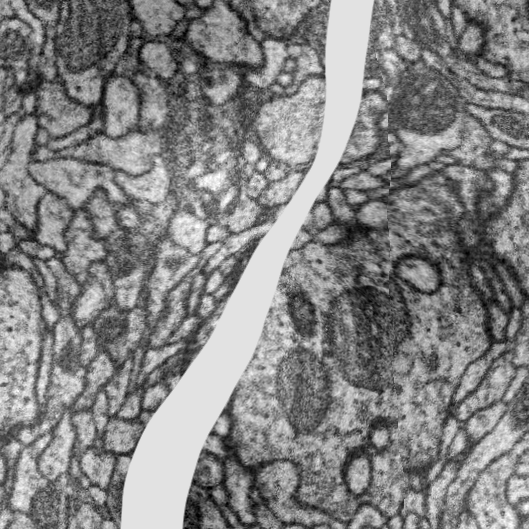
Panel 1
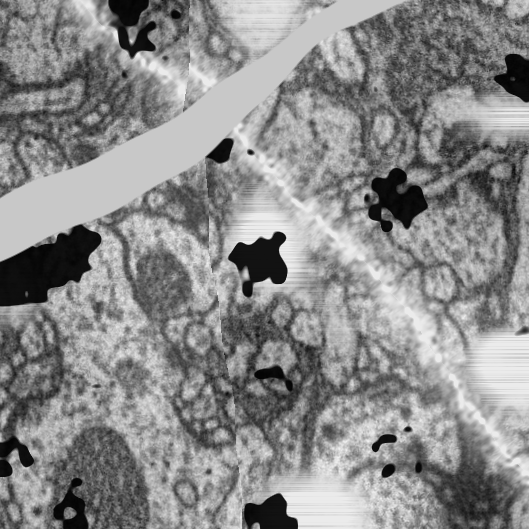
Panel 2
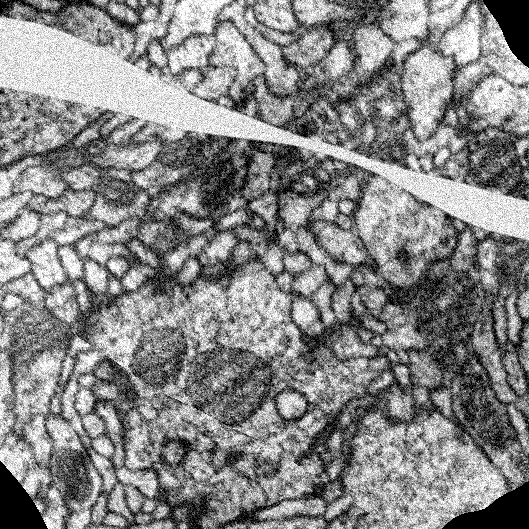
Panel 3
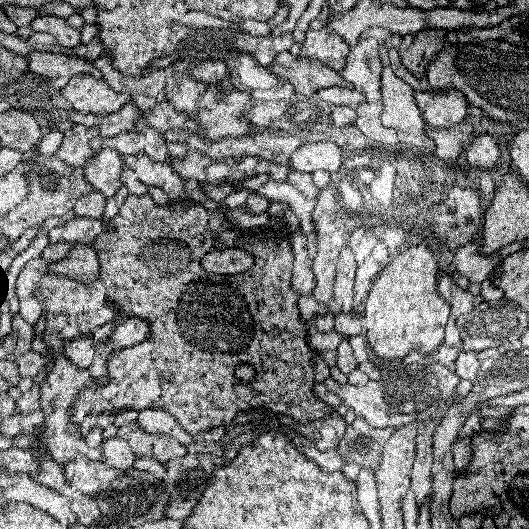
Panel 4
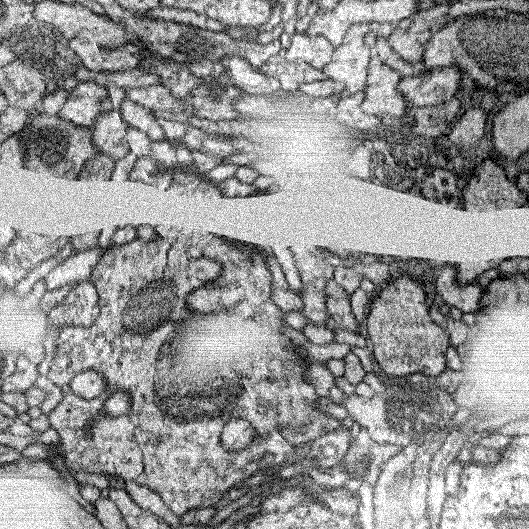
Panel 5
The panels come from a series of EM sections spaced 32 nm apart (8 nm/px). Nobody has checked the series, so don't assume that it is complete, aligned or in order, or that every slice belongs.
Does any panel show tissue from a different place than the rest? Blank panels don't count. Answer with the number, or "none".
2

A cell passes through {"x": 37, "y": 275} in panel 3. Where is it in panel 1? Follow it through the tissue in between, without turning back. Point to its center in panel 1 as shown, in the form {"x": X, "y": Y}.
{"x": 119, "y": 436}

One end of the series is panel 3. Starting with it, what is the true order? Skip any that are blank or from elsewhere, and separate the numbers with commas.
3, 1, 5, 4

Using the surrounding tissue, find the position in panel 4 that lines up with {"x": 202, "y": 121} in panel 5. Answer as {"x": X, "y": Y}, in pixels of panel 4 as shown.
{"x": 204, "y": 140}

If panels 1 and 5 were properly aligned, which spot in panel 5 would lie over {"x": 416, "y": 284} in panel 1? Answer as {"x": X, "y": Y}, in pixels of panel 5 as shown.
{"x": 224, "y": 432}

